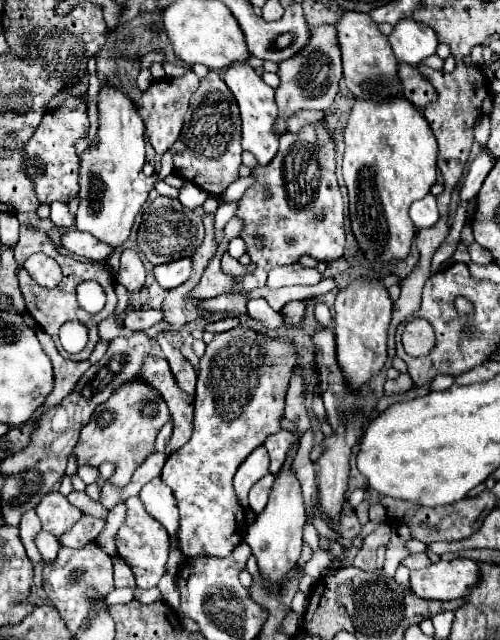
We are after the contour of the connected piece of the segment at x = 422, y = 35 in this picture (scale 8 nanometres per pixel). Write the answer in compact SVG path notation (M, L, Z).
M413 19L399 21L389 35L389 43L393 47L395 57L413 67L431 57L439 45L437 35L429 25L417 23Z

